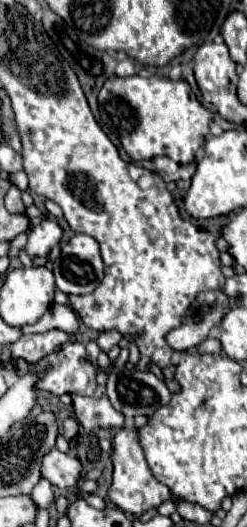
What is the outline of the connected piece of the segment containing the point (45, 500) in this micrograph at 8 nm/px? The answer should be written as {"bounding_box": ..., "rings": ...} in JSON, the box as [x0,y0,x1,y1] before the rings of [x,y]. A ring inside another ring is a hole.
{"bounding_box":[31,479,55,509],"rings":[[[41,479],[41,481],[35,485],[35,489],[33,489],[31,497],[33,497],[33,501],[35,501],[35,505],[37,505],[39,509],[49,507],[49,505],[53,503],[53,499],[55,499],[53,485],[51,485],[47,479]]]}

